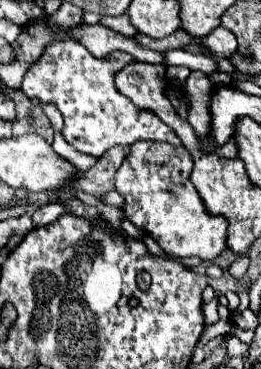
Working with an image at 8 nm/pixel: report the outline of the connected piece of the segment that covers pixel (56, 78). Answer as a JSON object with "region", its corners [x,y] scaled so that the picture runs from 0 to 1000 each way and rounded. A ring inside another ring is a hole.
{"region":[[[215,98],[176,119],[161,152],[100,190],[84,249],[138,260],[161,282],[199,276],[245,314],[245,374],[307,412],[383,428],[429,396],[506,396],[529,379],[605,379],[690,396],[697,379],[636,341],[582,298],[529,293],[498,266],[444,244],[437,206],[513,157],[483,141],[429,141],[398,157],[360,157],[291,103]]]}

